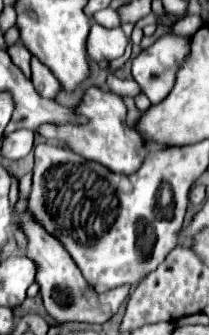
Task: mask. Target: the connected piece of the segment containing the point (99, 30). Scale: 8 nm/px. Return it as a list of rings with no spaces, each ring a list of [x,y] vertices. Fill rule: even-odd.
[[[92,24],[86,44],[88,58],[92,62],[110,62],[124,54],[126,44],[128,38],[122,32],[122,28],[104,28],[100,24]]]

